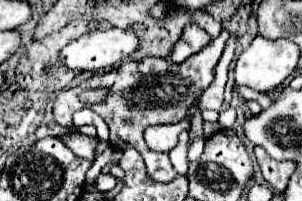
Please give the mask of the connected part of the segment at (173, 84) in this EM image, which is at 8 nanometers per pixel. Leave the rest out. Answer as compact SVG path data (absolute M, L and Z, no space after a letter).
M223 30L215 40L211 40L201 52L189 56L185 62L175 64L167 58L143 58L139 62L127 62L121 64L119 68L105 72L105 74L97 74L85 82L81 82L75 88L63 90L59 92L57 100L53 102L53 114L57 124L75 130L73 126L73 113L79 108L85 108L85 104L81 100L77 100L77 94L81 90L87 88L107 88L109 90L109 98L105 98L105 102L101 104L93 104L91 110L97 112L105 124L111 130L111 144L119 148L119 142L125 142L129 146L133 146L135 150L139 150L139 154L143 156L147 174L156 182L168 183L175 179L178 174L175 171L168 153L158 153L147 148L145 140L143 140L143 130L151 124L175 124L183 118L187 118L193 102L203 94L205 88L209 88L209 84L215 78L215 66L221 58L221 52L225 48L229 34Z

